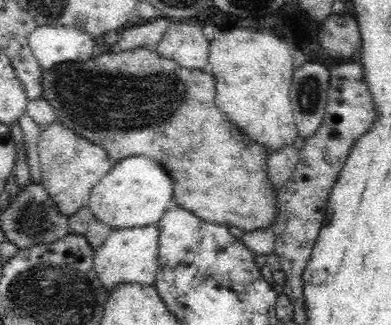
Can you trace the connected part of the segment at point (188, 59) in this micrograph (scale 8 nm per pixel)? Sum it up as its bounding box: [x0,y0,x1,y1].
[156,20,210,69]

